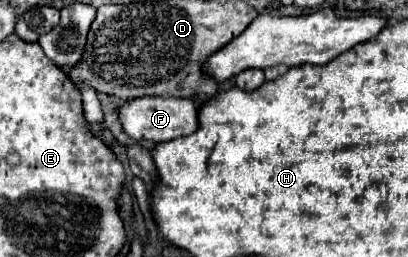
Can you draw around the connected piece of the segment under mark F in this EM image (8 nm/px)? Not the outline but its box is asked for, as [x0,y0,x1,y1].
[118,98,198,142]

